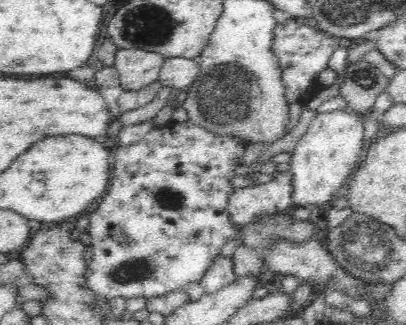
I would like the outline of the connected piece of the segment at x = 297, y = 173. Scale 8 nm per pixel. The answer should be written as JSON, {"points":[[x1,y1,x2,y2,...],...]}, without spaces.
{"points":[[352,108,345,110,333,110,333,112,319,112,317,118,309,124,309,130,300,138,296,144,295,151,289,164,287,181,293,186,292,201,294,208,321,208,329,200,344,193,349,176,354,174,355,166,359,162,364,141,364,124,359,120,358,112]]}

